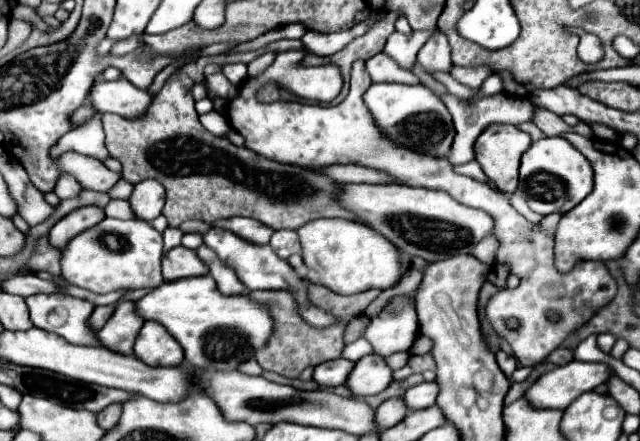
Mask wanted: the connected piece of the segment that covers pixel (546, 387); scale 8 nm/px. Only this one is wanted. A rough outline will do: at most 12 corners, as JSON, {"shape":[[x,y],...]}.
{"shape":[[571,360],[523,394],[537,410],[565,410],[609,378],[601,362]]}

